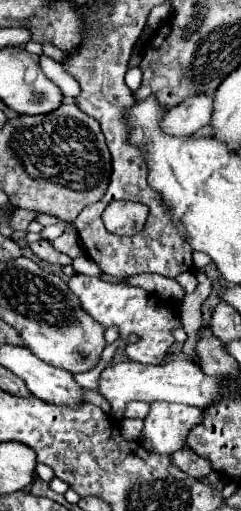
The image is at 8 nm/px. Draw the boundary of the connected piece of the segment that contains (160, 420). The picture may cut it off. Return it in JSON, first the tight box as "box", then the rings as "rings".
{"box":[142,401,204,453],"rings":[[[156,401],[150,405],[150,415],[144,419],[142,445],[154,453],[174,453],[186,447],[188,433],[204,419],[198,407]]]}

